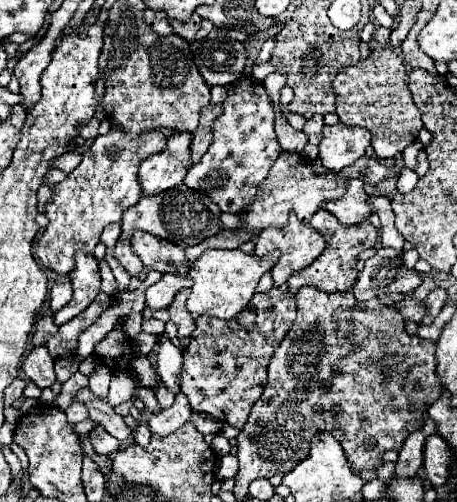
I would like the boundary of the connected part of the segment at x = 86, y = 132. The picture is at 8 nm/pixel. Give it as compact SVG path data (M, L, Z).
M90 119L90 123L78 127L78 135L84 139L94 139L94 135L98 135L98 125L100 125L100 119Z

